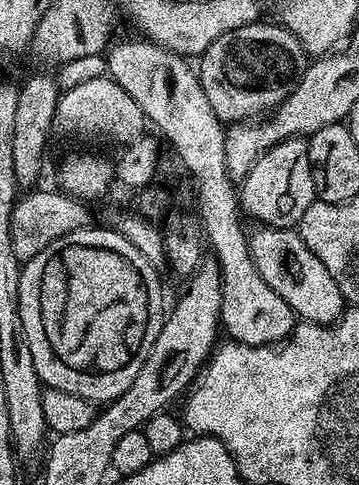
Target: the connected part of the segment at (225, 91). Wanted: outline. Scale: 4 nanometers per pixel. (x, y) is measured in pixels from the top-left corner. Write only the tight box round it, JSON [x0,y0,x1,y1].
[199,22,311,125]

